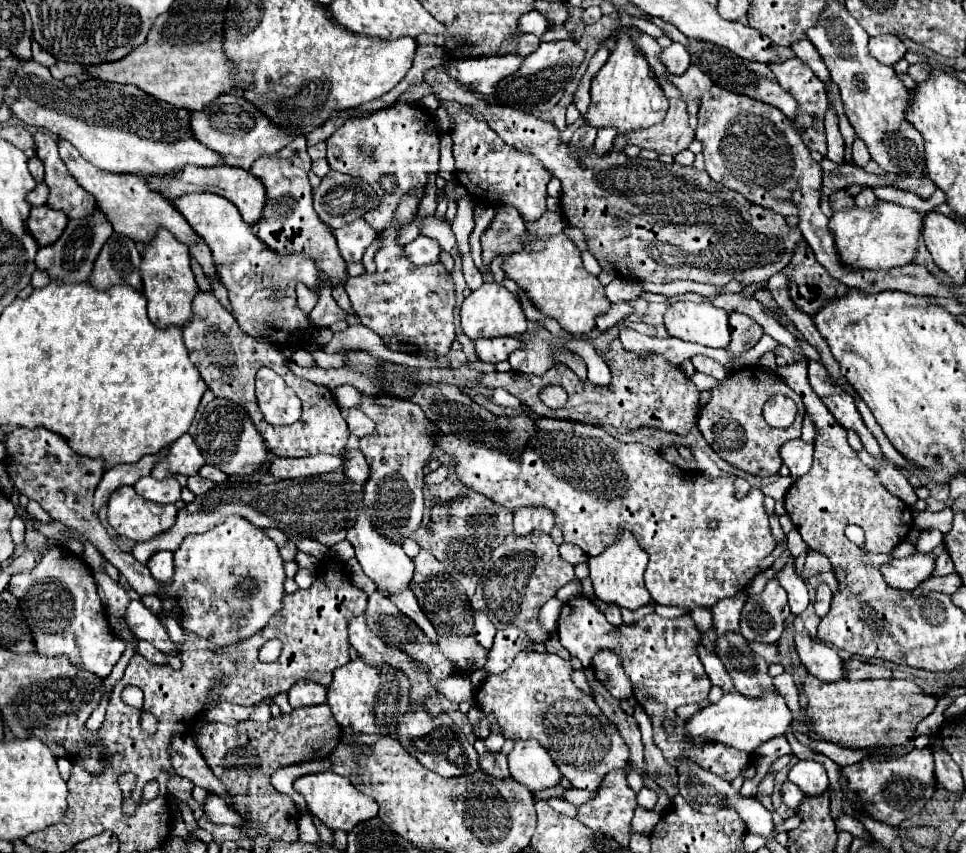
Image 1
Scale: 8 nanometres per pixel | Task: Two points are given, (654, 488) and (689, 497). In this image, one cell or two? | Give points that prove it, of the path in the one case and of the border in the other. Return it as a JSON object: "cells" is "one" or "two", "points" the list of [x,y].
{"cells":"one","points":[[673,491]]}

